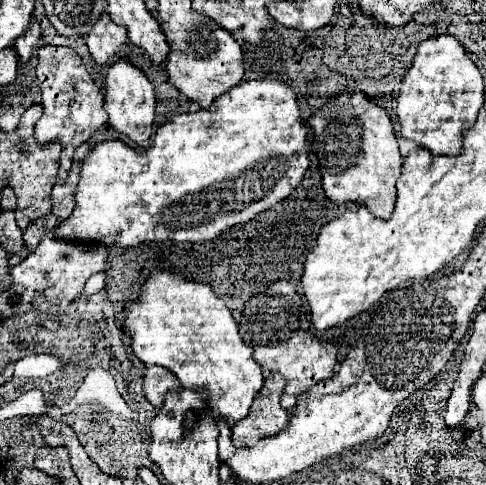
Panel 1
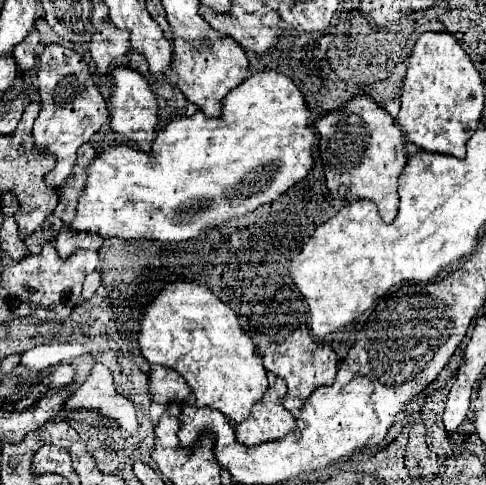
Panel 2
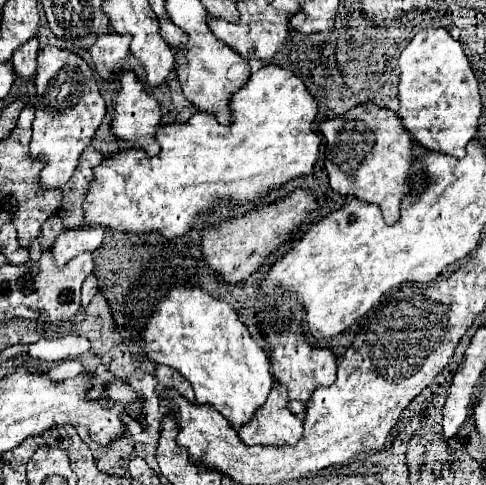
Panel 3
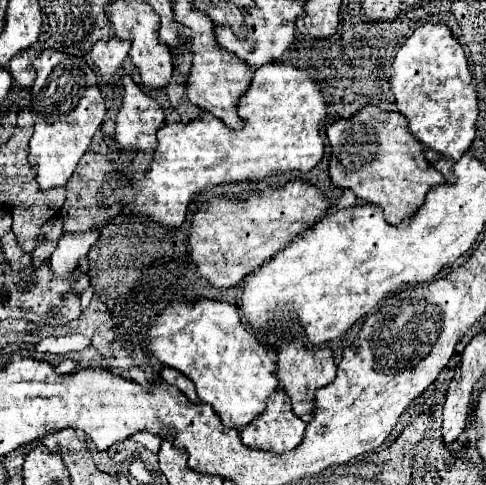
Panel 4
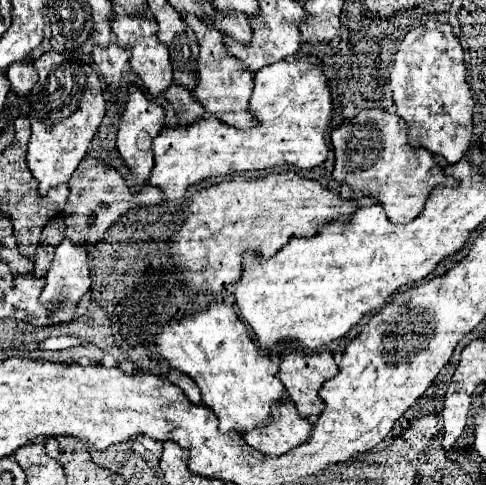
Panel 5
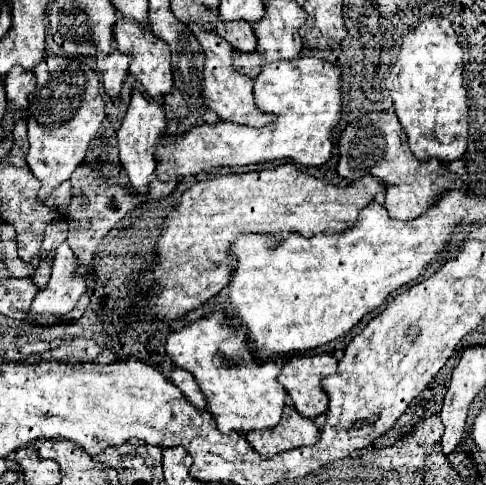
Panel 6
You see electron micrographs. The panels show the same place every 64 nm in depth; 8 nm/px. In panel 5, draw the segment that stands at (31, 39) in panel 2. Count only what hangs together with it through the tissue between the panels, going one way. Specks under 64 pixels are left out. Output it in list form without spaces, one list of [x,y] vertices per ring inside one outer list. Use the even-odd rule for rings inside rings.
[[[16,62],[12,64],[12,68],[8,68],[6,78],[10,80],[10,88],[16,96],[28,96],[28,92],[32,90],[32,86],[36,84],[38,76],[36,70],[32,66],[32,62]]]

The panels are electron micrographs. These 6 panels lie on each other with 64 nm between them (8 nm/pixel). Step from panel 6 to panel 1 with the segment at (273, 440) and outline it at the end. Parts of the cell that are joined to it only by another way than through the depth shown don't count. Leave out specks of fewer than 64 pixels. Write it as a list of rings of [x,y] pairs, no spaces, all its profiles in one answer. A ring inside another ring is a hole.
[[[274,374],[264,382],[250,406],[250,414],[232,428],[232,442],[236,446],[256,446],[262,438],[274,436],[288,426],[290,416],[280,406],[284,386],[286,380],[280,374]]]

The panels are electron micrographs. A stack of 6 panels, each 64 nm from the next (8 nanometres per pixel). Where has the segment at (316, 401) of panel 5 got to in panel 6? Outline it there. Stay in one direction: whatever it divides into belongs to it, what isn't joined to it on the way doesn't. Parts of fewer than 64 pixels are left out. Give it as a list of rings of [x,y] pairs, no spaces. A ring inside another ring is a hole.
[[[314,354],[314,356],[294,356],[288,366],[282,368],[282,374],[278,376],[278,382],[288,390],[296,410],[306,418],[316,418],[326,412],[328,408],[328,394],[322,388],[322,378],[334,374],[338,368],[338,360],[332,354]]]

